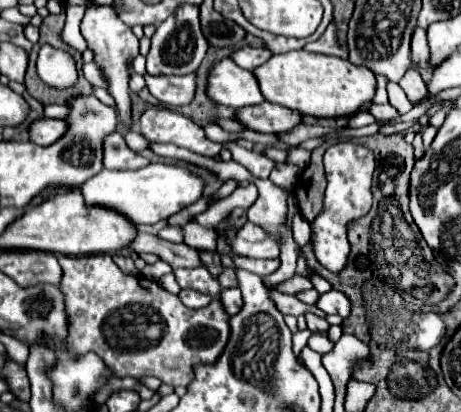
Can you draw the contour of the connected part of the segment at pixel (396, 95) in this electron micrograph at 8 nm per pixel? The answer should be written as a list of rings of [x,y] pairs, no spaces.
[[[389,85],[387,91],[389,91],[389,103],[391,103],[397,111],[407,113],[407,111],[413,109],[413,103],[407,99],[405,91],[403,91],[399,85]]]

